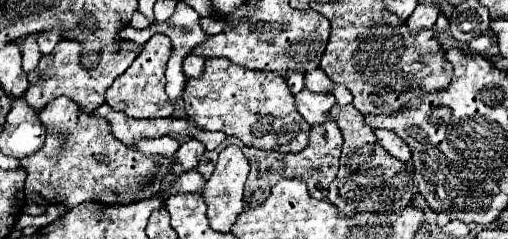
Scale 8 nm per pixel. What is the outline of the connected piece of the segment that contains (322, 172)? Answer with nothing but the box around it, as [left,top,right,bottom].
[197,117,343,209]

